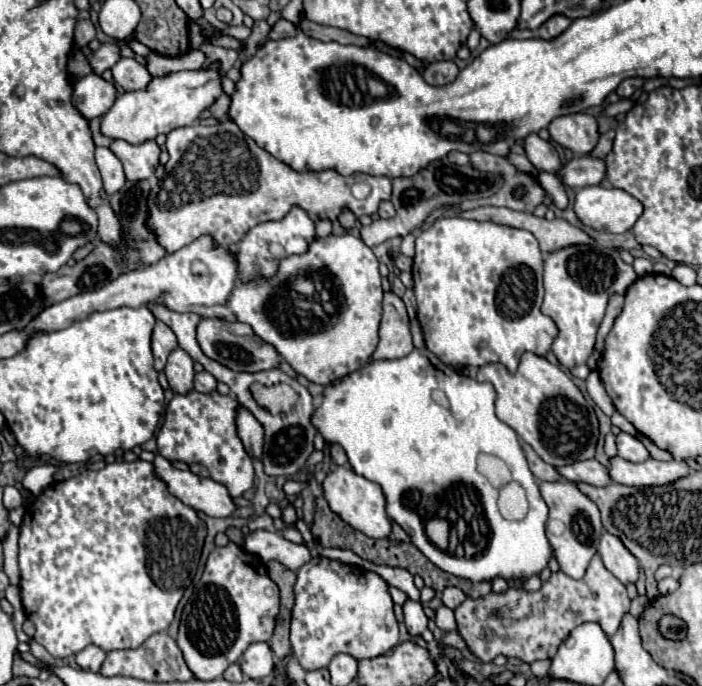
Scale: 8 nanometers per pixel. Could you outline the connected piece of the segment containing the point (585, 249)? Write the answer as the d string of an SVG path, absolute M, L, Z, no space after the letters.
M572 245L554 251L544 261L544 305L542 313L552 317L558 327L552 353L562 367L572 369L588 361L594 351L596 331L606 313L608 299L612 295L624 295L636 281L636 273L622 261L618 251L600 245Z

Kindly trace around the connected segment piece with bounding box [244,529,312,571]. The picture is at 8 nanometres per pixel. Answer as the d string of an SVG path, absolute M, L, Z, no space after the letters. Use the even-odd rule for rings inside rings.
M262 529L250 531L244 537L244 549L250 551L252 555L260 557L264 563L274 559L292 571L296 571L298 567L308 563L312 557L308 547L290 543L276 531L262 531Z

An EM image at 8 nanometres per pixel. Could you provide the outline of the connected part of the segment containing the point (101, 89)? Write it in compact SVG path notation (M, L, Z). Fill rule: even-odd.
M94 73L82 77L74 83L72 103L86 119L102 117L106 111L110 111L114 99L116 99L114 85Z

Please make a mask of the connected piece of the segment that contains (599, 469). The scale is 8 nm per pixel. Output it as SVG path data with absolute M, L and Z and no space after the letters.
M590 459L586 463L572 463L570 467L560 467L558 471L562 477L566 477L570 481L582 481L582 483L588 483L594 487L612 485L612 477L610 477L608 467L604 467L596 459Z

